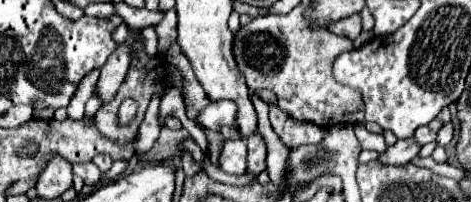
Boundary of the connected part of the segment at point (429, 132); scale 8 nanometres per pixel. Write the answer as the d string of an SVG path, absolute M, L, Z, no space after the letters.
M434 119L434 121L430 121L428 125L418 127L418 129L416 129L416 133L414 133L414 137L418 139L418 143L420 143L420 145L430 143L430 141L434 141L434 139L436 139L436 133L440 131L440 127L442 127L442 125L444 125L444 123L442 123L440 119Z

